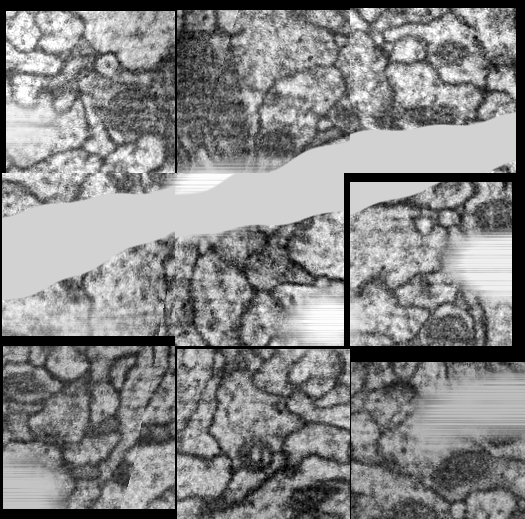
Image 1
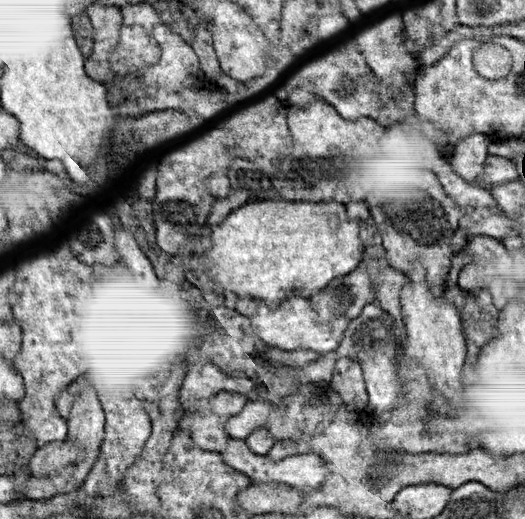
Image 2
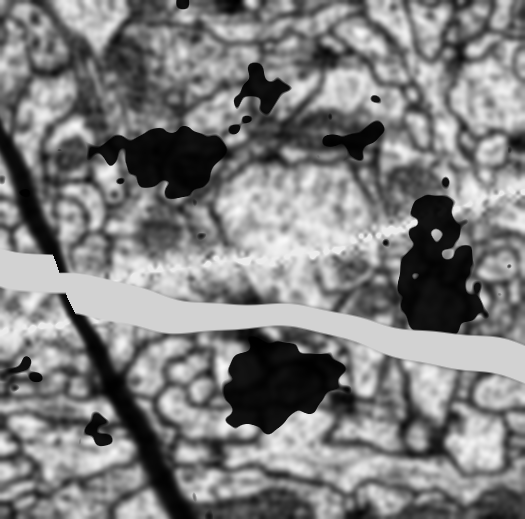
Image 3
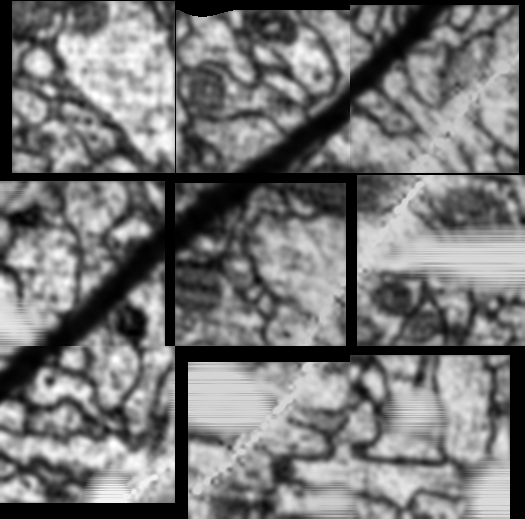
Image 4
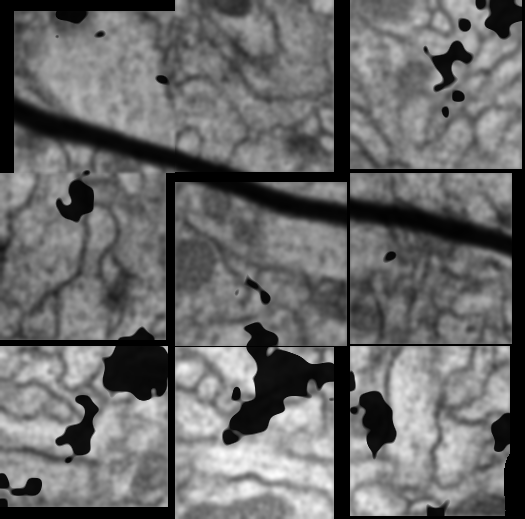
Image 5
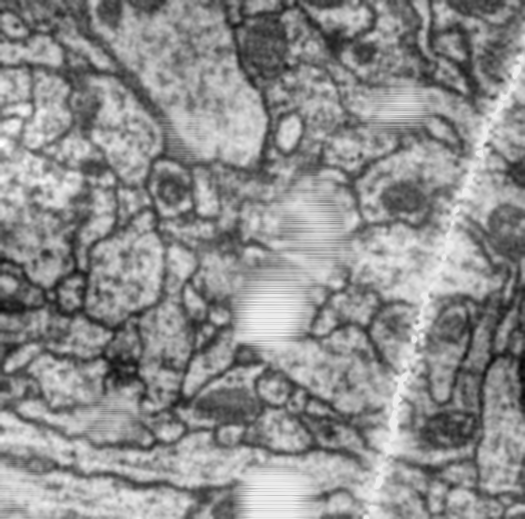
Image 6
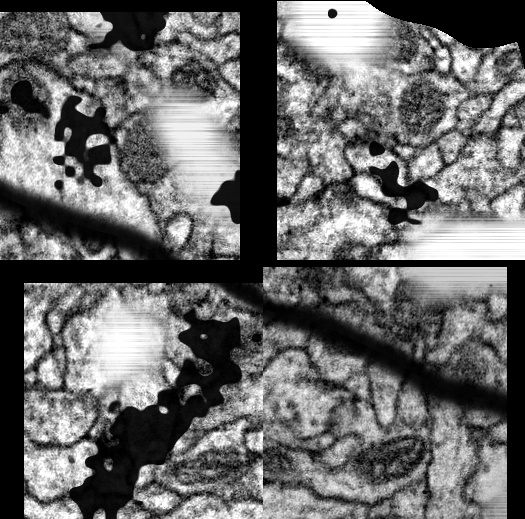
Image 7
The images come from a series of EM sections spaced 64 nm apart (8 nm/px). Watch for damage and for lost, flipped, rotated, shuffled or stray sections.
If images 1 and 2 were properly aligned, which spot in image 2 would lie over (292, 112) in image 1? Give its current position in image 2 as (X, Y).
(189, 179)

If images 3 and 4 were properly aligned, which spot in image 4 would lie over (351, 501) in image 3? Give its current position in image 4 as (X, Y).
(405, 515)

